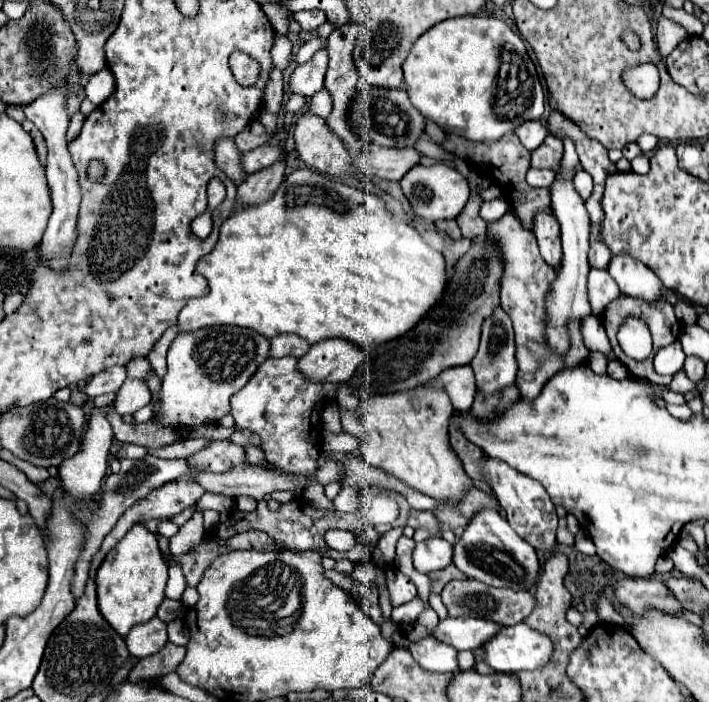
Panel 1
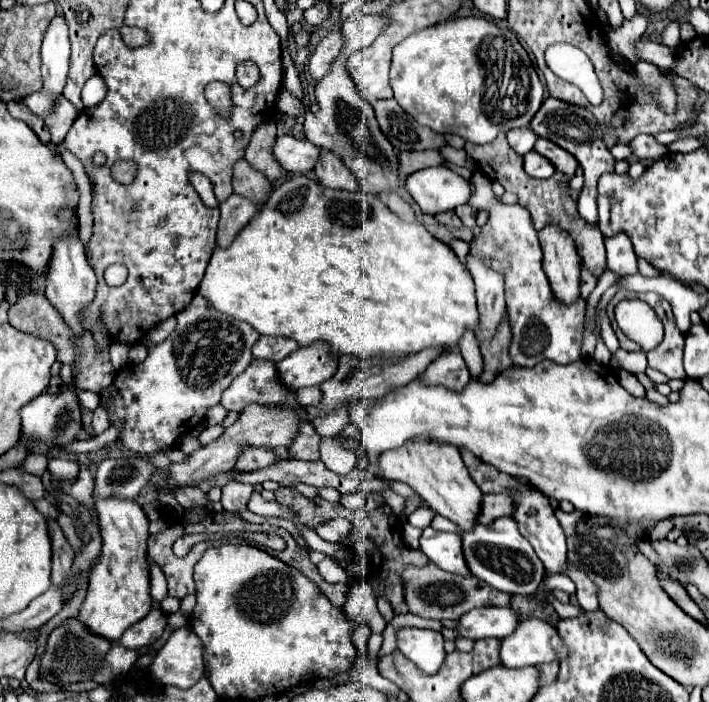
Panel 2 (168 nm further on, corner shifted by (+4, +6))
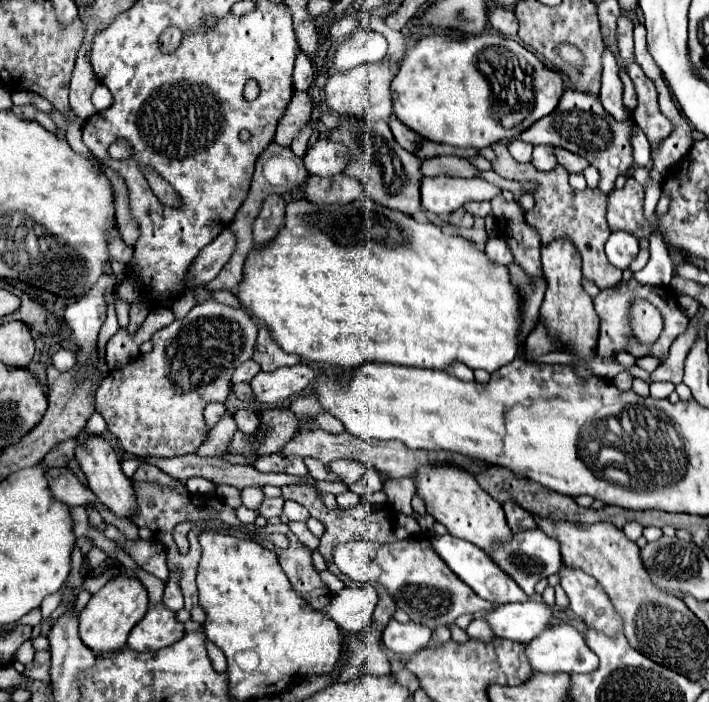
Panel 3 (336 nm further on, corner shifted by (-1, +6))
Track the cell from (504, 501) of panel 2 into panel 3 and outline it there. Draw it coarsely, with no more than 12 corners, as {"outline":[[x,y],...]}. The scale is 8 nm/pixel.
{"outline":[[502,504],[512,532],[536,528],[532,514],[518,504]]}

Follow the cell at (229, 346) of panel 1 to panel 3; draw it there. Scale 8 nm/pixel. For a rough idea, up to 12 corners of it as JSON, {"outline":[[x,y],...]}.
{"outline":[[206,300],[110,370],[96,412],[124,450],[194,454],[258,328]]}

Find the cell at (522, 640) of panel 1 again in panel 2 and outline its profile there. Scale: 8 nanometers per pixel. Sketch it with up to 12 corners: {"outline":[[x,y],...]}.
{"outline":[[519,620],[501,640],[501,664],[537,666],[567,658],[555,626]]}

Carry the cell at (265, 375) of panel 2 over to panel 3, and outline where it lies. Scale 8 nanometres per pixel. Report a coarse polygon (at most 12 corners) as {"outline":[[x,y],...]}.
{"outline":[[246,360],[232,374],[232,382],[250,382],[258,372],[254,360]]}

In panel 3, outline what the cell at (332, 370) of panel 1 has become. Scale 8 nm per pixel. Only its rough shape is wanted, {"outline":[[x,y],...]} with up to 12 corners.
{"outline":[[298,364],[258,372],[256,402],[278,406],[306,390],[316,372]]}

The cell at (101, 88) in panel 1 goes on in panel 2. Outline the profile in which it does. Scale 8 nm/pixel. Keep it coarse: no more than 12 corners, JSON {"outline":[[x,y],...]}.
{"outline":[[99,74],[85,82],[81,100],[89,106],[105,98],[105,84]]}

